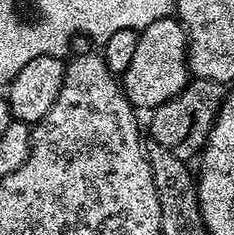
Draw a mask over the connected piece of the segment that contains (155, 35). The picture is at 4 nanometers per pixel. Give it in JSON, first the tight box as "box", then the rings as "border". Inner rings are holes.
{"box":[119,16,190,110],"border":[[[164,16],[159,18],[159,22],[151,22],[151,26],[140,29],[139,46],[135,46],[131,66],[127,66],[119,83],[134,109],[152,110],[175,98],[175,94],[182,92],[190,79],[189,40],[185,36],[185,27],[173,16]]]}

